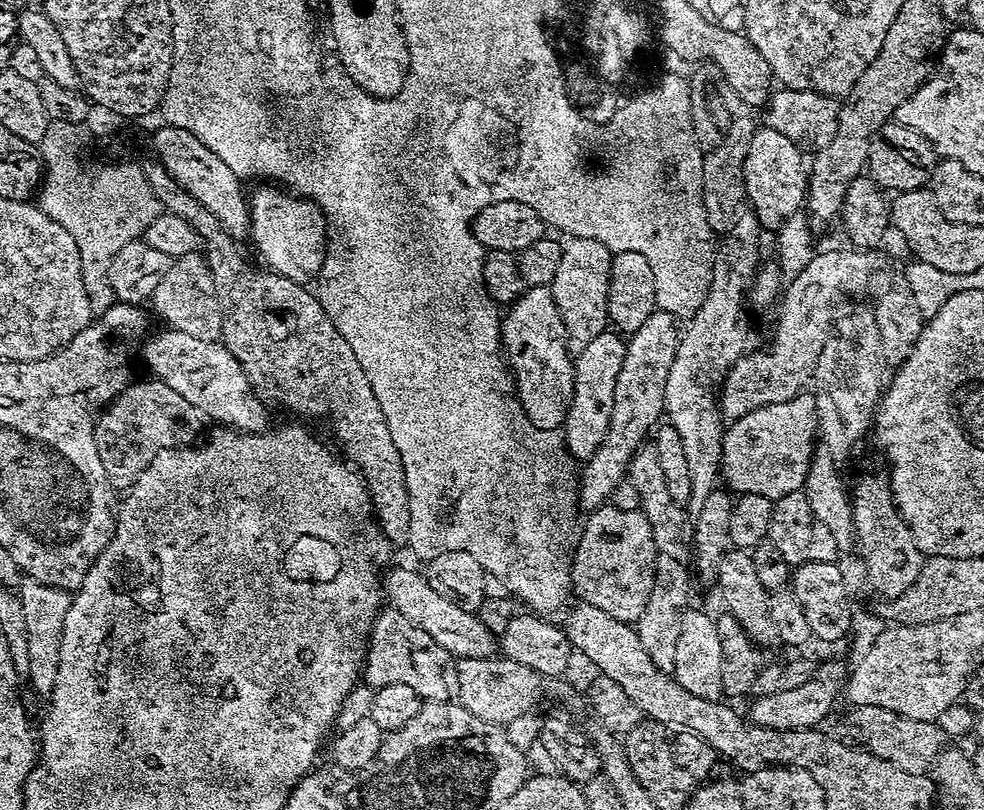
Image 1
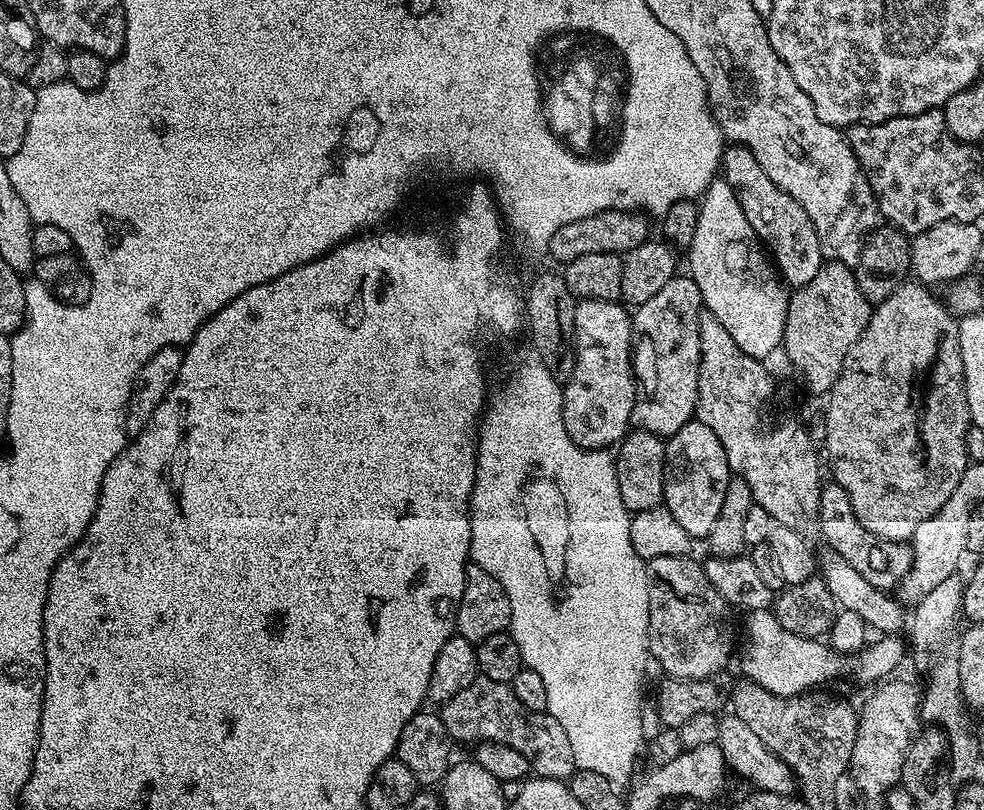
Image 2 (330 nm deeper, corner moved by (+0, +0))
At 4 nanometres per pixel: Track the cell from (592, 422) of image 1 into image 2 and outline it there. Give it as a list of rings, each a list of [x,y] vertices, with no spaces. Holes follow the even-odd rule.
[[[688,274],[673,276],[662,290],[658,290],[658,294],[654,294],[654,298],[635,309],[632,316],[632,370],[643,396],[637,399],[632,411],[632,424],[637,429],[661,438],[671,438],[695,417],[700,373],[698,322],[701,311],[700,291]]]

